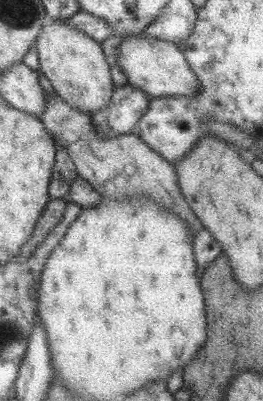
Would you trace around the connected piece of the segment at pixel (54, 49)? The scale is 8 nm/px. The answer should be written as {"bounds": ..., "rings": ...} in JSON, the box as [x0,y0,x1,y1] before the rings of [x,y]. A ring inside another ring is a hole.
{"bounds":[35,20,113,113],"rings":[[[47,20],[35,40],[39,70],[49,80],[53,91],[69,107],[79,112],[95,113],[111,101],[113,83],[109,75],[109,66],[103,58],[100,42],[84,36],[63,20]]]}

